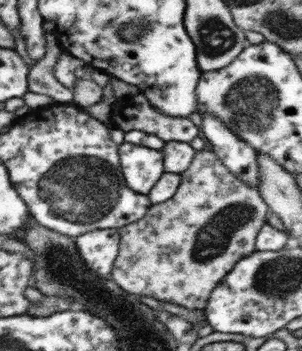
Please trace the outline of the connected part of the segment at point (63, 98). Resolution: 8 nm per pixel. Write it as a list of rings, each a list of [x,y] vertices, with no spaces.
[[[44,32],[46,40],[46,55],[30,68],[28,88],[32,93],[48,95],[57,104],[73,104],[73,91],[64,87],[54,77],[54,67],[62,55],[58,36],[55,32]]]

